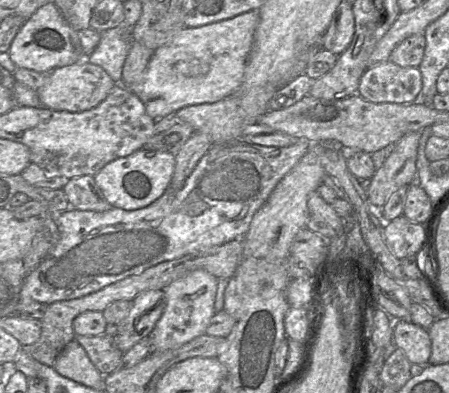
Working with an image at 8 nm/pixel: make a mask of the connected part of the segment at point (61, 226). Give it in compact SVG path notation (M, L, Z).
M306 138L297 139L298 140L294 144L286 147L263 146L244 140L233 140L223 144L212 145L199 160L191 174L187 177L181 189L173 191L168 186L160 198L141 209L123 210L113 207L104 212L95 212L80 211L74 208L69 208L62 213L54 215L55 222L60 233L59 241L50 250L48 255L38 264L38 266L25 278L20 292L20 303L30 304L32 302L39 302L44 305L49 305L58 301L81 298L93 292L97 292L104 287L123 280L129 276L138 275L146 269L159 263L178 259L185 255L200 255L229 241L243 239L249 229L249 225L255 213L264 205L279 181L309 150L311 144L310 141L308 141Z

